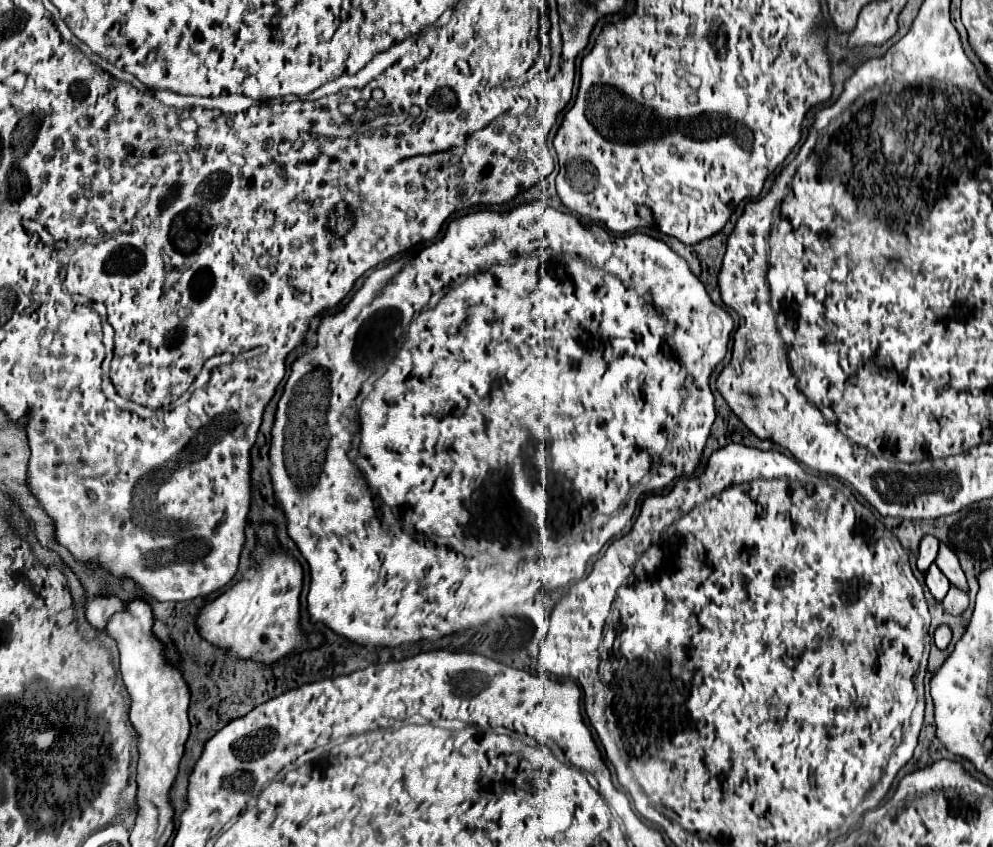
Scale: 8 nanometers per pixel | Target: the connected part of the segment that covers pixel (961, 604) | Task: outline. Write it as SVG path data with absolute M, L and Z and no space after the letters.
M949 589L947 597L943 599L943 607L949 615L961 615L969 607L967 593L959 593L959 589Z

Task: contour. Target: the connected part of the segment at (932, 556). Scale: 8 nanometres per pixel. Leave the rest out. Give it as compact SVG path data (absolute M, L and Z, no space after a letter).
M925 535L919 545L919 557L917 557L919 571L925 573L935 563L937 553L939 553L939 541L933 535Z

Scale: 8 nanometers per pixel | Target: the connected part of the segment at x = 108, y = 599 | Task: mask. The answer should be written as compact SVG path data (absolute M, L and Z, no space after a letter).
M101 595L101 597L89 597L87 603L87 621L97 629L97 631L105 631L109 619L115 613L125 611L127 605L111 595Z

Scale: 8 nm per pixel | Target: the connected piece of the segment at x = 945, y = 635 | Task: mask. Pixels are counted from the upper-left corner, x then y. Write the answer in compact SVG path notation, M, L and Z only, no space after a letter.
M941 625L937 631L935 631L935 645L943 651L947 649L947 645L951 643L951 629L947 625Z

